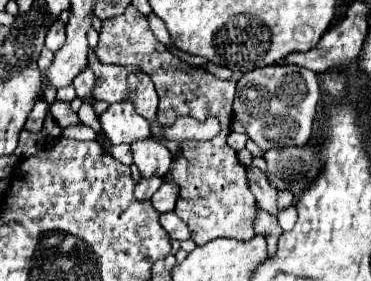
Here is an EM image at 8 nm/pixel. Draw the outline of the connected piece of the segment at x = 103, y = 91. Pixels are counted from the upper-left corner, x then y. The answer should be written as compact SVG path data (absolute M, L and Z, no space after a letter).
M94 51L88 53L88 67L94 71L96 81L98 81L98 87L94 91L94 99L116 103L116 101L122 101L124 97L128 97L126 77L128 77L128 73L134 73L134 69L122 67L122 65L120 67L104 65L98 61Z

